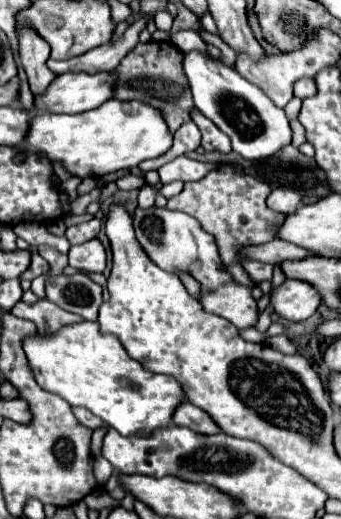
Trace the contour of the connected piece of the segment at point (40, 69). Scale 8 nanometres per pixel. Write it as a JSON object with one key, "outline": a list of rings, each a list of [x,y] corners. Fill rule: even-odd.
{"outline":[[[18,27],[16,29],[18,35],[18,53],[20,53],[20,63],[28,75],[30,81],[30,89],[34,95],[42,93],[50,81],[56,77],[48,67],[46,67],[46,59],[50,57],[50,45],[30,27]]]}

